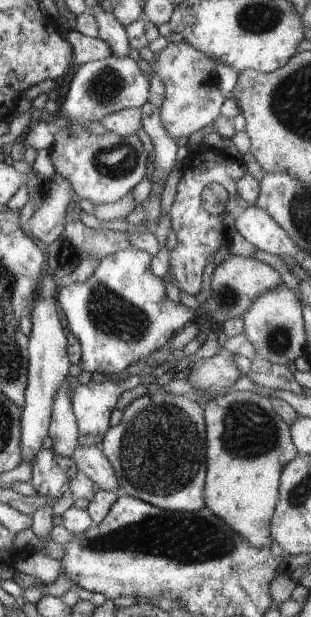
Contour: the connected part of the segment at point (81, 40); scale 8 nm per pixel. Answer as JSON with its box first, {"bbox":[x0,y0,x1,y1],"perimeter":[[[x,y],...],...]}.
{"bbox":[65,30,110,65],"perimeter":[[[70,30],[65,40],[72,46],[72,65],[83,65],[93,60],[102,60],[109,57],[110,46],[100,38],[91,38],[76,30]]]}

